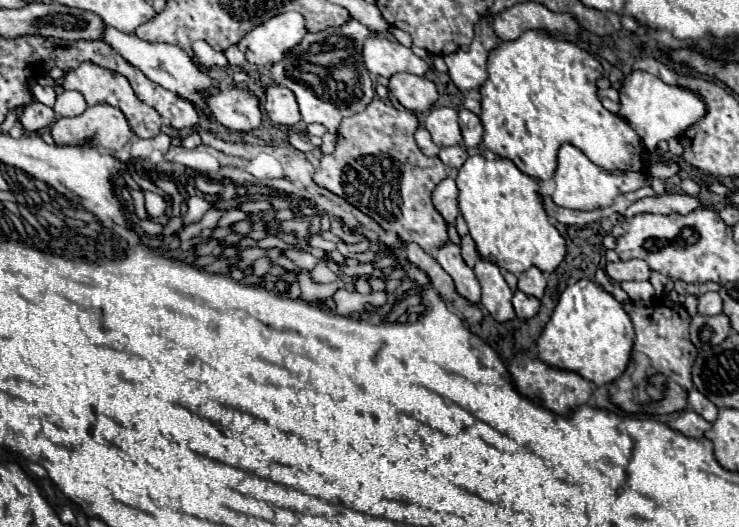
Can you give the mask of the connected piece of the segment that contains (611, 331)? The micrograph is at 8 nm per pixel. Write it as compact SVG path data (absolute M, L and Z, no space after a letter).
M578 280L562 292L550 322L544 326L536 342L536 348L538 360L546 366L576 372L596 386L604 386L614 382L626 370L632 342L634 328L620 302L592 280Z

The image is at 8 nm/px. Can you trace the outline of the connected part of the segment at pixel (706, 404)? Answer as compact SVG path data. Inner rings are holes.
M692 388L692 390L688 392L688 402L690 402L690 408L692 408L694 412L698 412L704 420L716 422L718 408L716 408L704 394L700 394L696 388Z

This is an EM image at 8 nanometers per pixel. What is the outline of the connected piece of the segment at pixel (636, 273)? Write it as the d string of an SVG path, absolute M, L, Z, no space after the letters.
M626 260L626 262L608 262L606 274L614 282L628 282L628 280L648 280L652 270L644 260Z

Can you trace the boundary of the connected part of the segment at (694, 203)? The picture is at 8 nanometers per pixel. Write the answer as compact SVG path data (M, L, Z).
M666 190L664 194L656 194L644 200L636 200L630 202L628 208L622 212L624 218L634 218L636 214L642 212L652 212L652 214L688 214L694 212L698 208L702 208L704 204L700 202L698 196L690 196L684 192L670 192Z

